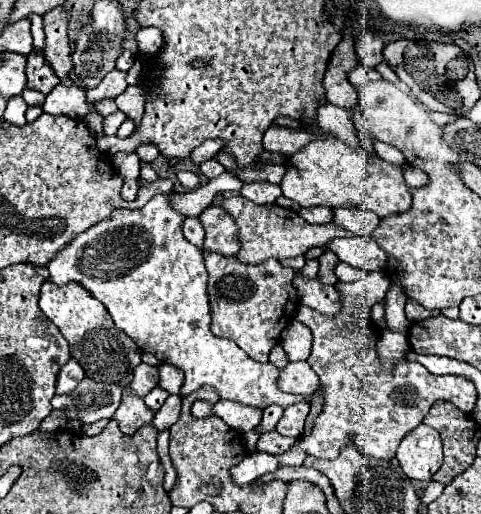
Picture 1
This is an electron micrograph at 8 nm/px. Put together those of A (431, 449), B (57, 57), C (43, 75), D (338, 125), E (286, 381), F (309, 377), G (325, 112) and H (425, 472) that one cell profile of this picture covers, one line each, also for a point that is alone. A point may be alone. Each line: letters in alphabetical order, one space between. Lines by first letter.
A H
B
C
D G
E F

